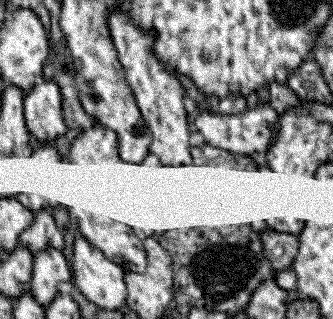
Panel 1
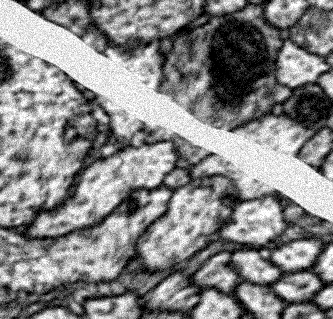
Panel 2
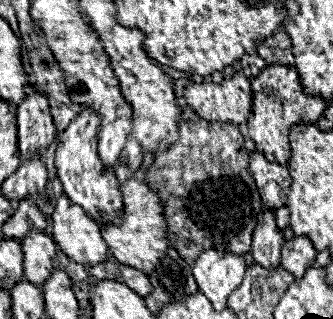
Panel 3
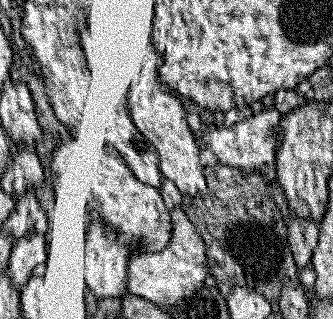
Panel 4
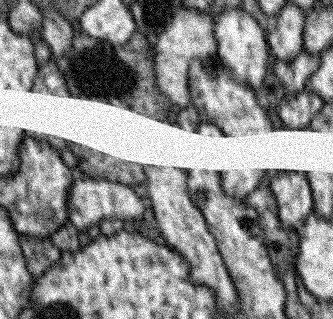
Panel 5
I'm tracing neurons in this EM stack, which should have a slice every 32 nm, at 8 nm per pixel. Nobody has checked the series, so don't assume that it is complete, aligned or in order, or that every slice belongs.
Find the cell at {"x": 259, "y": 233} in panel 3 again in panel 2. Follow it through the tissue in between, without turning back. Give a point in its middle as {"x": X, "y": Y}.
{"x": 283, "y": 11}

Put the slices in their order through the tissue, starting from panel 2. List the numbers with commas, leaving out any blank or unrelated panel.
2, 4, 1, 5, 3

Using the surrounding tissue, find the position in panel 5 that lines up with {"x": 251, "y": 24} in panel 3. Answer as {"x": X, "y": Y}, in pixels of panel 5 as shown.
{"x": 65, "y": 286}

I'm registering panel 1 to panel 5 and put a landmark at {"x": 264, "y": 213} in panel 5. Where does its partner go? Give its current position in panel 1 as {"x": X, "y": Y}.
{"x": 75, "y": 103}

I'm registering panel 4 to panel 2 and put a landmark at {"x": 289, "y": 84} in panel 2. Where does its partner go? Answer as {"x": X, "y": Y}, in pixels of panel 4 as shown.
{"x": 233, "y": 299}

